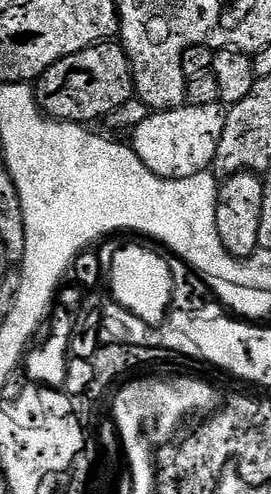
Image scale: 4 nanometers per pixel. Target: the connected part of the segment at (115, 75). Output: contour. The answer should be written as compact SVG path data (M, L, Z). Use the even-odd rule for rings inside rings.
M105 39L89 49L66 55L35 82L36 104L47 116L57 121L92 123L107 113L115 114L134 97L132 70L123 45Z

